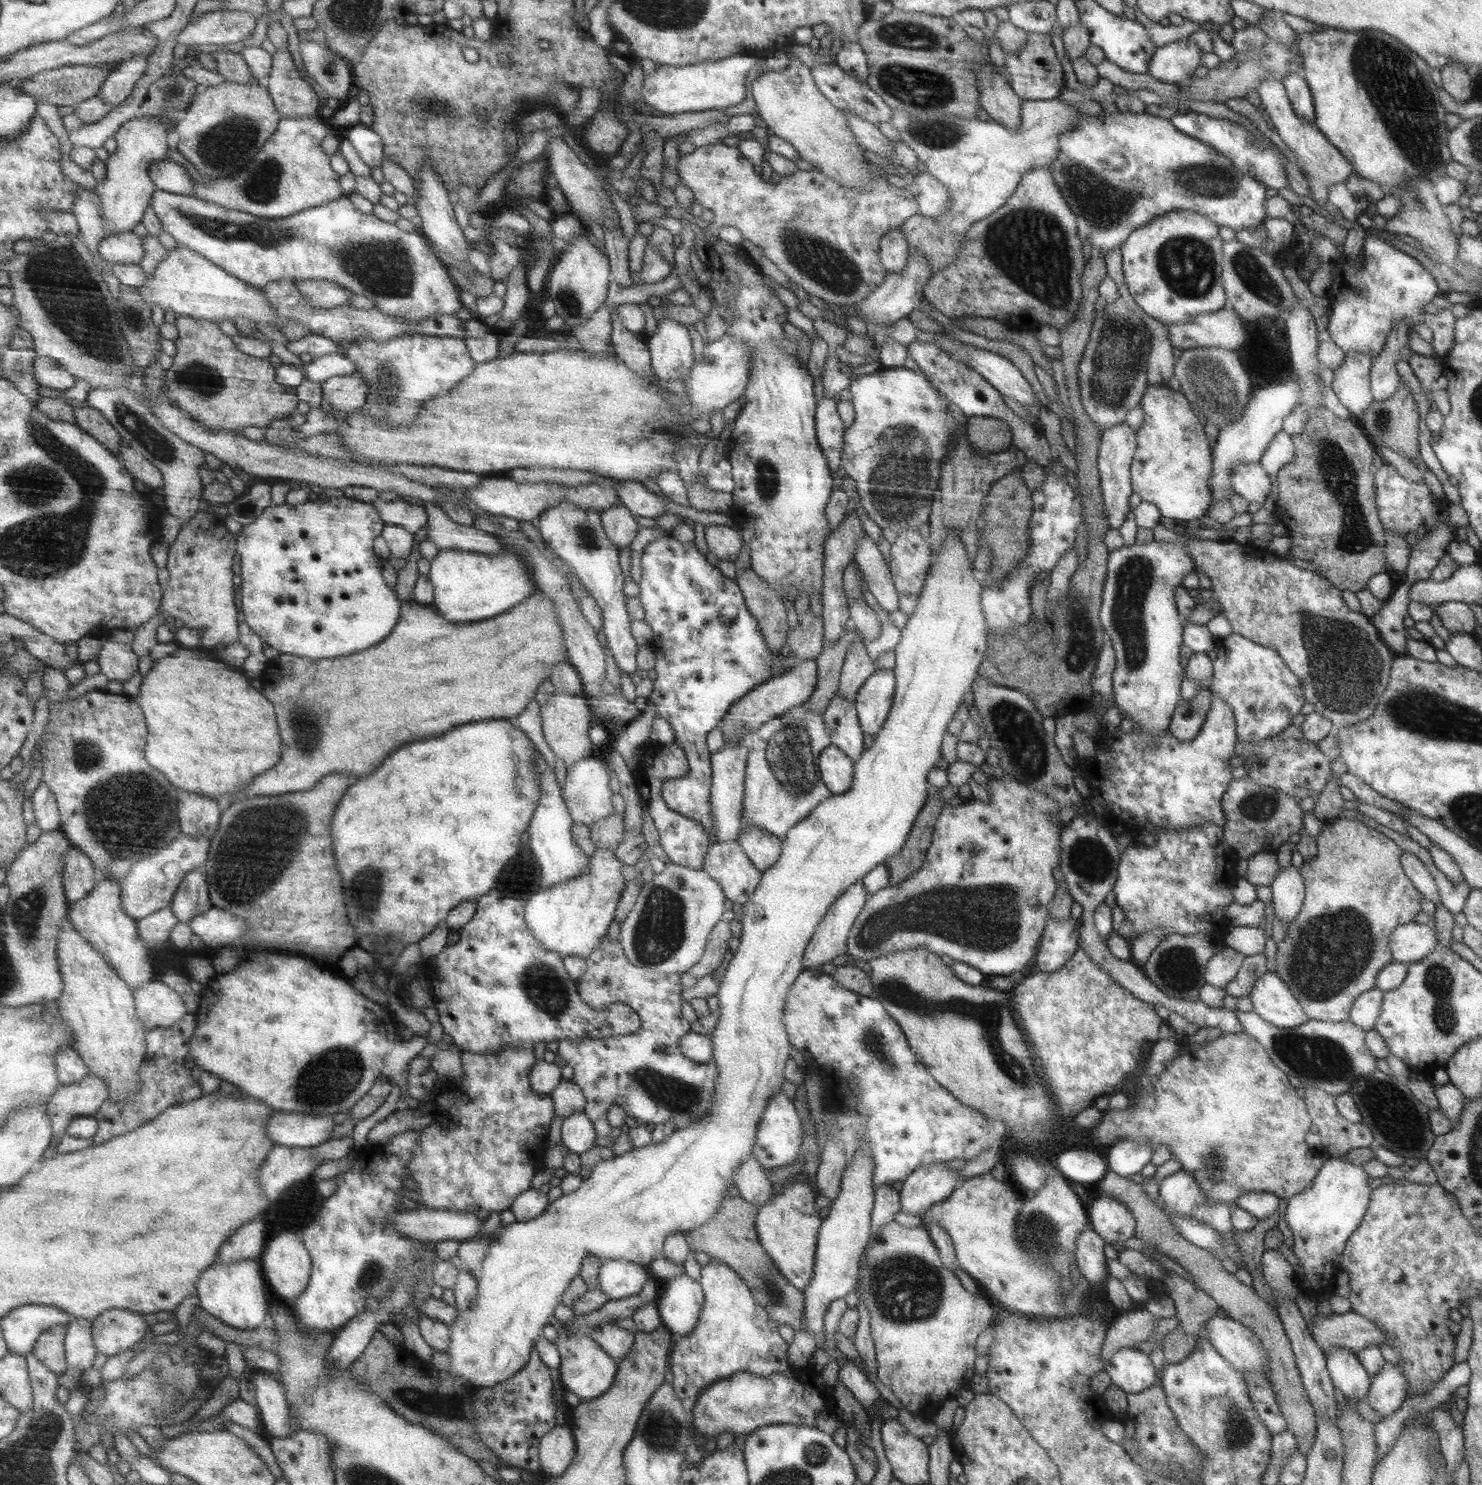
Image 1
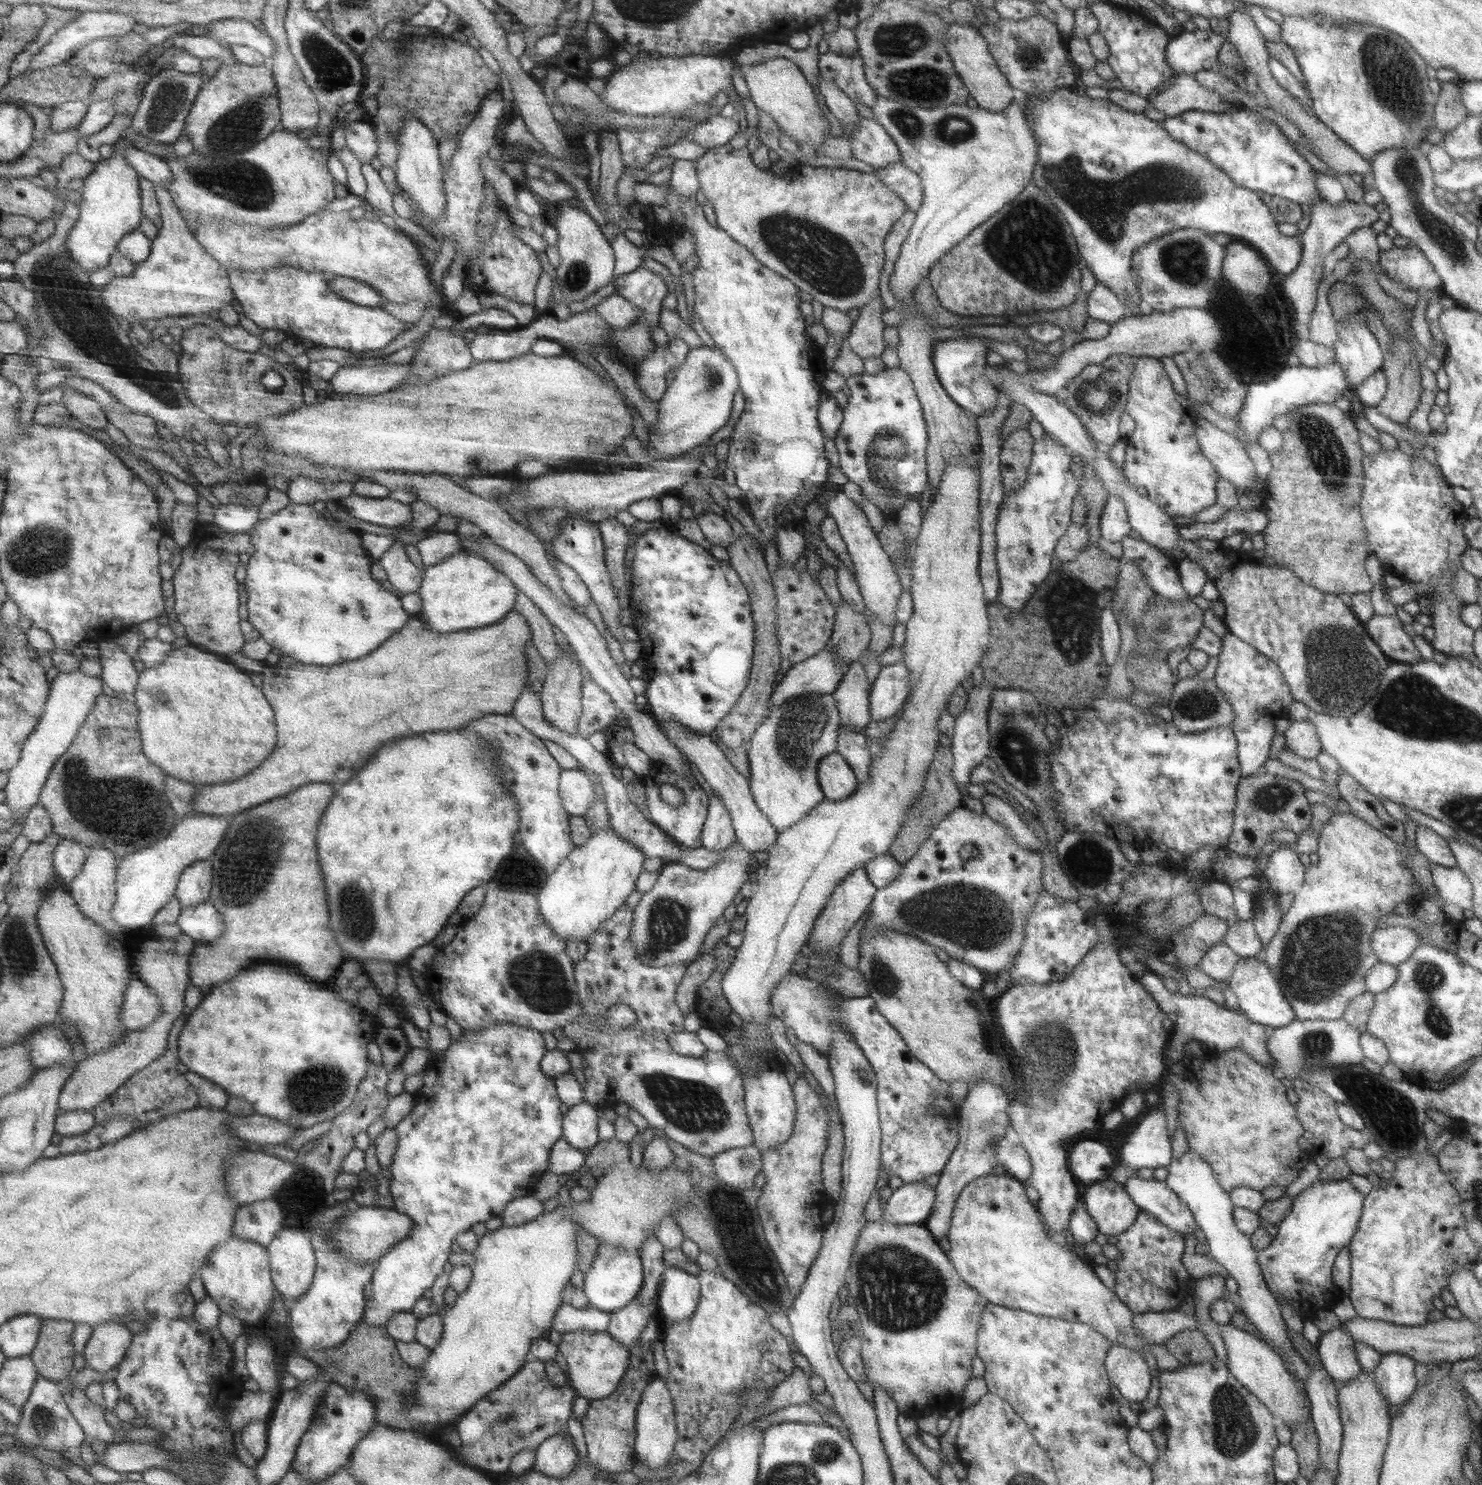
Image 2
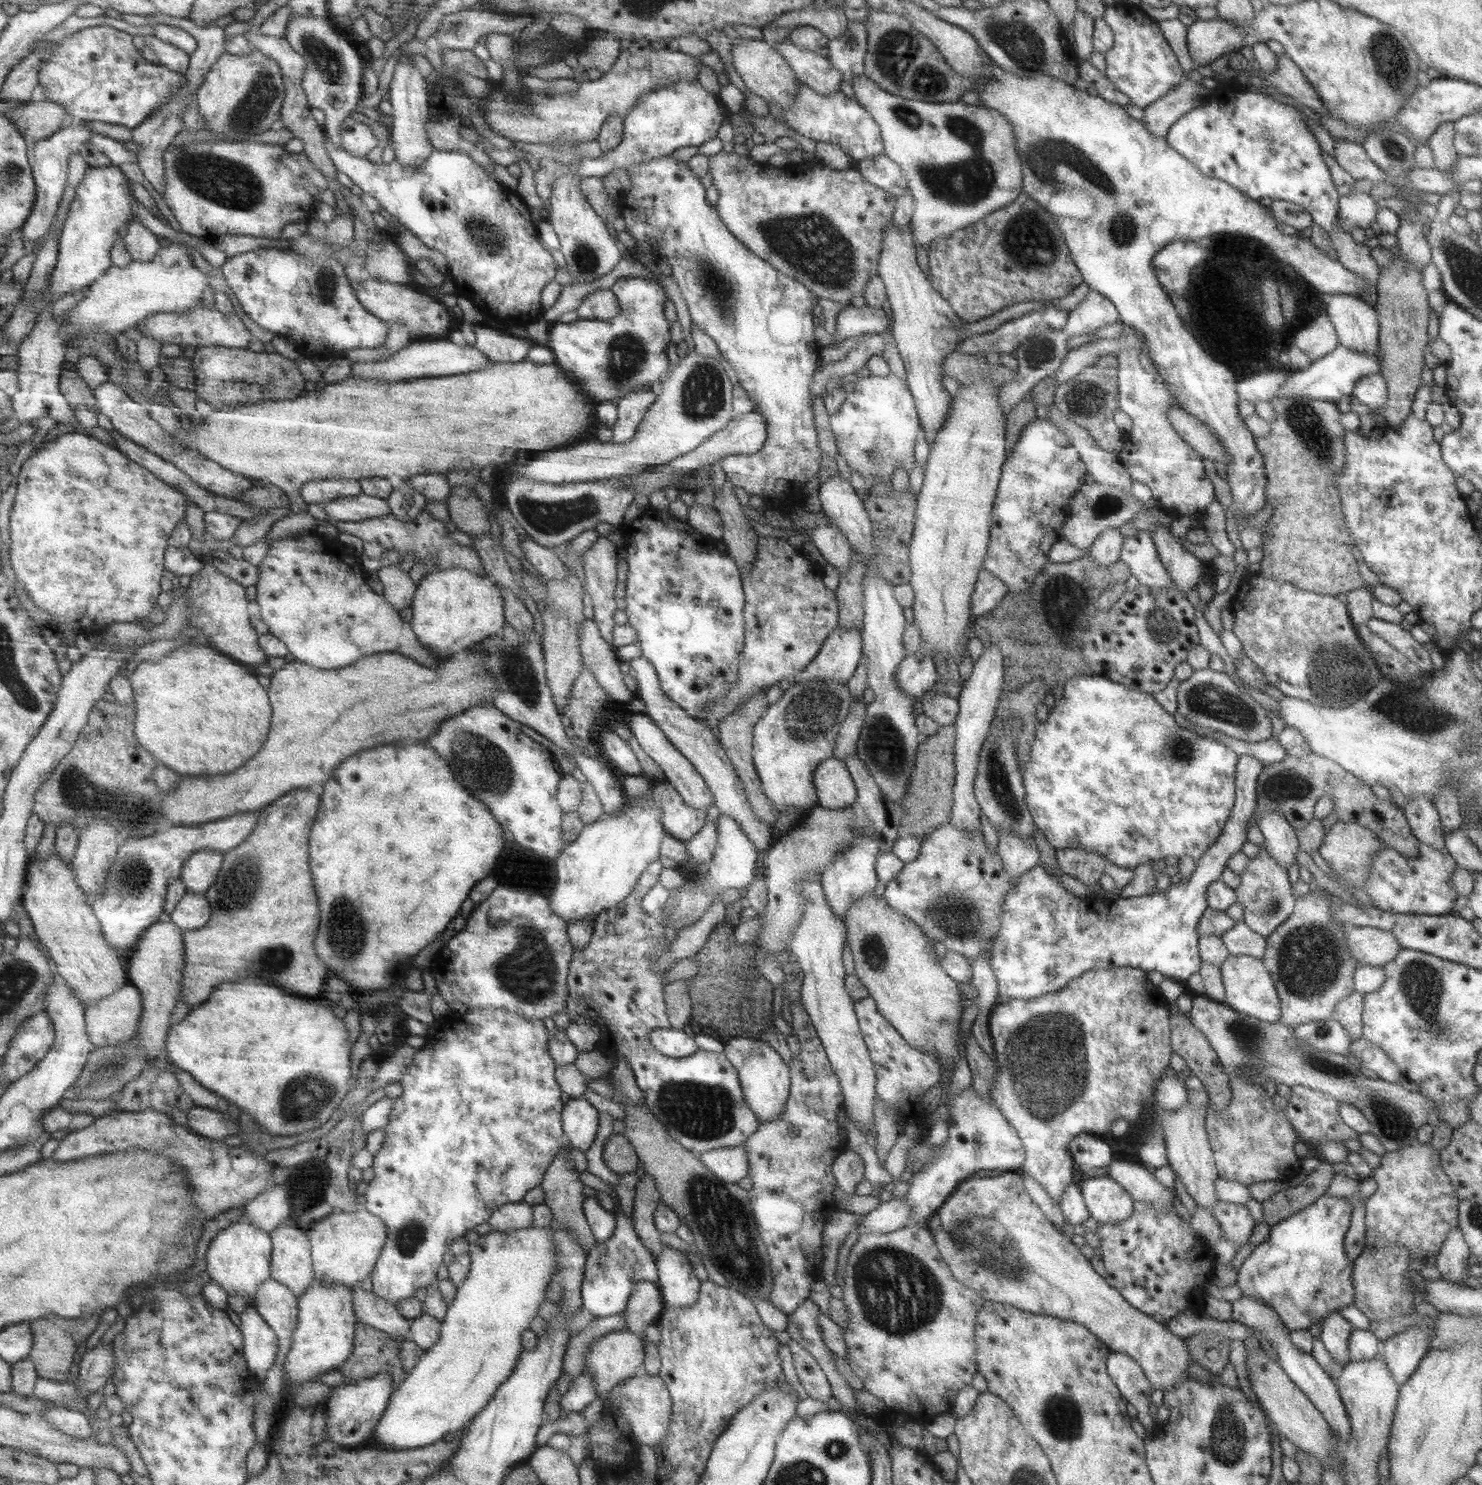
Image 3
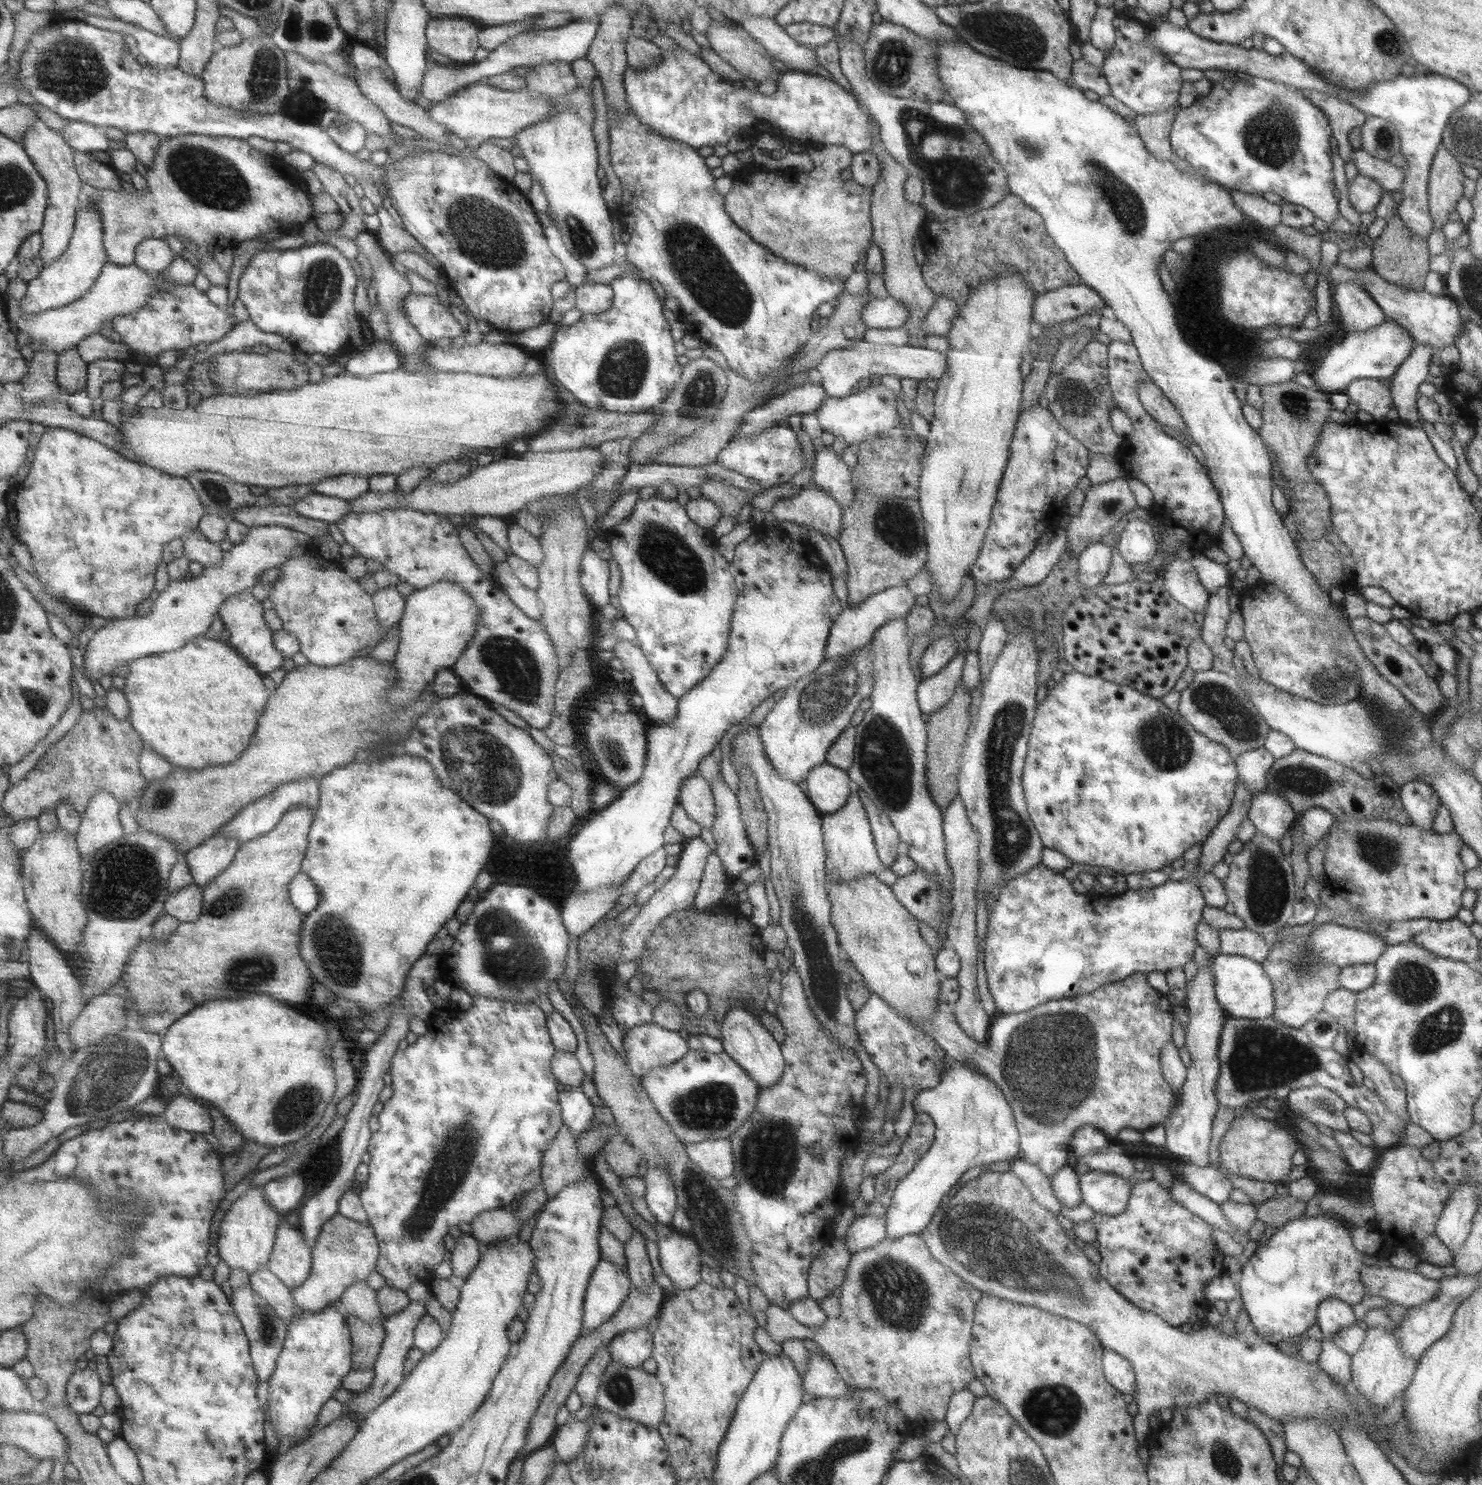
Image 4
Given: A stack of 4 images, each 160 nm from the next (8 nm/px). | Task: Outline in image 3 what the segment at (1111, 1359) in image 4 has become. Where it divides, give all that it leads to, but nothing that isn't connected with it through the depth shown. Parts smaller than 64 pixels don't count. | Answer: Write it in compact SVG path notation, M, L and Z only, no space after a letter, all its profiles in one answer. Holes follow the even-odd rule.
M1111 1351L1107 1358L1107 1373L1119 1388L1122 1397L1136 1407L1137 1419L1144 1426L1146 1434L1155 1435L1158 1424L1149 1413L1154 1388L1143 1368L1131 1356Z

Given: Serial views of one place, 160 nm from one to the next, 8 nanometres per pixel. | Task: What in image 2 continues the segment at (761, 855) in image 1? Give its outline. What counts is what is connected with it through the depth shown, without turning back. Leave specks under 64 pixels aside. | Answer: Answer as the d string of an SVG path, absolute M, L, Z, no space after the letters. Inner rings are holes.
M667 720L661 722L664 732L675 740L678 748L683 750L685 754L696 764L699 772L702 774L706 782L711 788L717 792L717 796L724 801L730 813L737 842L750 853L768 851L776 842L778 831L772 826L768 817L758 808L755 803L749 780L746 780L742 774L739 774L734 765L726 758L717 742L713 742L708 734L693 734L687 732L681 724L677 724L675 720Z

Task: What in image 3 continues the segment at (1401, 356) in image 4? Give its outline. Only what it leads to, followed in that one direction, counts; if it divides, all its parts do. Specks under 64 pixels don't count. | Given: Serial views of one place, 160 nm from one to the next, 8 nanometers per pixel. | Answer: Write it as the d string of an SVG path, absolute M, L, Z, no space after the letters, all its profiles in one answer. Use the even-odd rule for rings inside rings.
M1339 344L1330 354L1312 362L1308 368L1290 370L1285 381L1279 386L1274 397L1283 396L1308 396L1312 400L1324 400L1337 403L1341 398L1350 397L1356 383L1368 374L1377 373L1380 370L1377 354L1364 354L1354 352Z

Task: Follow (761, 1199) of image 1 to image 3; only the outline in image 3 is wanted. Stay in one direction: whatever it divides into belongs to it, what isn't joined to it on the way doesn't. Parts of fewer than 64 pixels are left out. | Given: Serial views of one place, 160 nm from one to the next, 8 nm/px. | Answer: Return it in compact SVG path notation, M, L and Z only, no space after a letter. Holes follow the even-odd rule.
M744 1145L716 1148L698 1157L723 1182L738 1184L748 1177L749 1162Z

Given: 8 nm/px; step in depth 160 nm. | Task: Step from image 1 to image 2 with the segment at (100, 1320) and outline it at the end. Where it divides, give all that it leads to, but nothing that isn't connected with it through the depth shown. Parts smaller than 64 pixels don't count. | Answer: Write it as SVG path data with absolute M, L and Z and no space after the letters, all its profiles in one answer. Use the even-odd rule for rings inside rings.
M112 1321L95 1327L85 1357L90 1367L104 1374L120 1366L134 1344L134 1332L122 1322Z

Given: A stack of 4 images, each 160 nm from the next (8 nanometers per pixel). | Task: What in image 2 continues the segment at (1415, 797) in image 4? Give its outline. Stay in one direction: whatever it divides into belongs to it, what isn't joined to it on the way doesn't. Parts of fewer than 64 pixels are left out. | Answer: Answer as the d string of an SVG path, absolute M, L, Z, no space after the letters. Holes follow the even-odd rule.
M1418 826L1416 844L1418 850L1428 858L1430 863L1448 868L1457 866L1457 860L1449 847L1449 842L1433 830Z

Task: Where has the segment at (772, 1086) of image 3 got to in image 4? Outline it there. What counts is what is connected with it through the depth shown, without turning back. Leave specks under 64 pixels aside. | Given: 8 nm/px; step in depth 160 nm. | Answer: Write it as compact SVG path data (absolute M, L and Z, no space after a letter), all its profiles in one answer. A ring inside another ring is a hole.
M735 1003L722 1023L723 1049L754 1079L760 1088L772 1086L783 1077L785 1060L778 1043L762 1023L760 1017L750 1014L743 1004Z

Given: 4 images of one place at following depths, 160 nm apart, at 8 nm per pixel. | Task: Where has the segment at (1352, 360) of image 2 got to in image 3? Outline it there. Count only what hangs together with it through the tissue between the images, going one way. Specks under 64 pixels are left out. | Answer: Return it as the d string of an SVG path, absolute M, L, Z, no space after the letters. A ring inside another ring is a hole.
M1348 294L1326 295L1325 303L1327 313L1339 335L1339 344L1354 352L1377 354L1380 325L1375 307L1370 307L1357 296Z

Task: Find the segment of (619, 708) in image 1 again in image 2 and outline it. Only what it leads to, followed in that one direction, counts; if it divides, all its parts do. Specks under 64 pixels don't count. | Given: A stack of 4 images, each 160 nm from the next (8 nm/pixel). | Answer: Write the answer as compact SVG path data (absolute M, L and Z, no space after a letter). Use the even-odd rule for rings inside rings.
M591 679L587 682L583 682L581 704L582 717L579 718L579 731L577 734L586 738L588 738L594 731L602 731L606 726L610 726L620 713L620 710L617 709L616 704L614 704L609 694Z

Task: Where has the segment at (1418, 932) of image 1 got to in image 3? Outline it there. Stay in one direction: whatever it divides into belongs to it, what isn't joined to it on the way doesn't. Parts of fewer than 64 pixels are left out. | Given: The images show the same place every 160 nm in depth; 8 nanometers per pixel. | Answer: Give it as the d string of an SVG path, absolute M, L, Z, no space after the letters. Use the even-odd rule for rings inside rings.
M1348 926L1347 947L1360 965L1381 966L1394 960L1402 948L1394 933L1371 926Z

